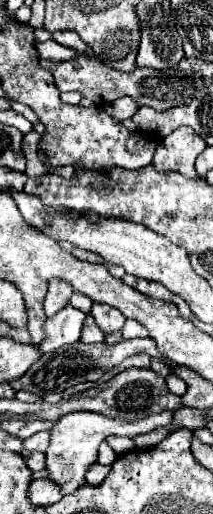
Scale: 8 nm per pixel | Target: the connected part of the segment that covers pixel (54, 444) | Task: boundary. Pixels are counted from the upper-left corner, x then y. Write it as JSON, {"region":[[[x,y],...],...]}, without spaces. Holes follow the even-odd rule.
{"region":[[[91,411],[67,413],[57,421],[55,429],[51,429],[51,443],[49,443],[49,449],[45,451],[45,469],[49,473],[47,479],[57,483],[65,495],[73,493],[75,489],[79,489],[79,485],[85,485],[85,473],[91,467],[91,463],[97,461],[97,449],[103,439],[107,439],[109,435],[125,435],[133,439],[137,435],[151,433],[159,427],[167,427],[171,425],[171,421],[173,421],[173,411],[163,411],[131,423],[101,415],[101,413],[91,413]],[[95,425],[99,425],[99,429]]]}

